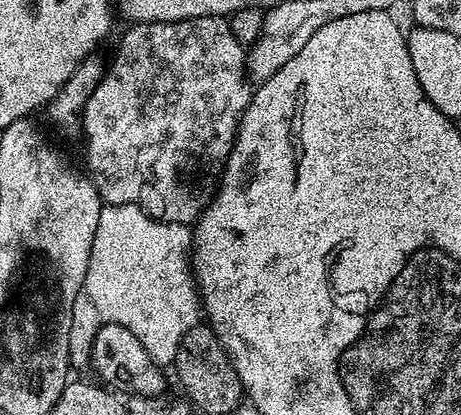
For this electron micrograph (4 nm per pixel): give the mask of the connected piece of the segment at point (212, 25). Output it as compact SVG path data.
M201 16L180 22L135 24L127 29L122 36L122 45L118 48L114 62L111 66L109 64L108 69L103 73L101 82L90 95L80 117L80 128L86 131L87 165L85 164L85 167L100 194L103 205L136 204L139 208L146 209L155 220L163 220L169 224L193 225L201 219L202 213L215 198L218 185L222 183L222 173L225 172L226 164L230 160L230 151L234 149L234 141L237 140L238 130L242 127L242 116L249 110L252 86L250 90L247 45L238 39L233 23L224 16Z

